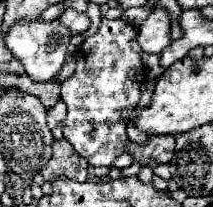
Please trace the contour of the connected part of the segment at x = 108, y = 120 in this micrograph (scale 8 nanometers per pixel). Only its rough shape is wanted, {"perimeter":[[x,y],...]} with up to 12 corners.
{"perimeter":[[101,19],[61,85],[65,139],[89,165],[129,145],[139,103],[135,27]]}

